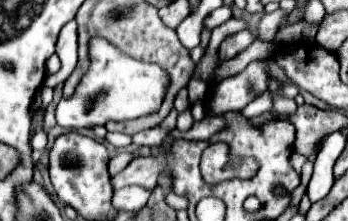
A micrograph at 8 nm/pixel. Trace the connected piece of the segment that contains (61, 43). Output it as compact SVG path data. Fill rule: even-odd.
M72 19L70 23L66 23L60 31L60 37L58 37L58 47L56 47L56 55L60 57L62 61L62 67L58 71L58 77L56 79L46 79L44 85L48 87L56 87L60 83L66 81L66 77L74 71L76 67L76 61L78 61L78 53L76 53L78 45L76 45L76 21Z

